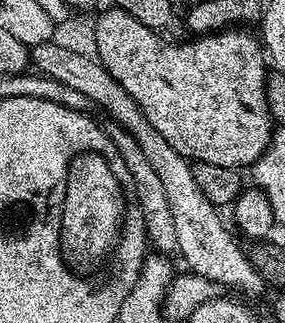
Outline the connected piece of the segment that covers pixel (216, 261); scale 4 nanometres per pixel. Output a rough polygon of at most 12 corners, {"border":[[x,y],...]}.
{"border":[[33,44],[29,64],[104,108],[165,185],[175,246],[226,289],[264,278],[125,86],[96,57]]}

